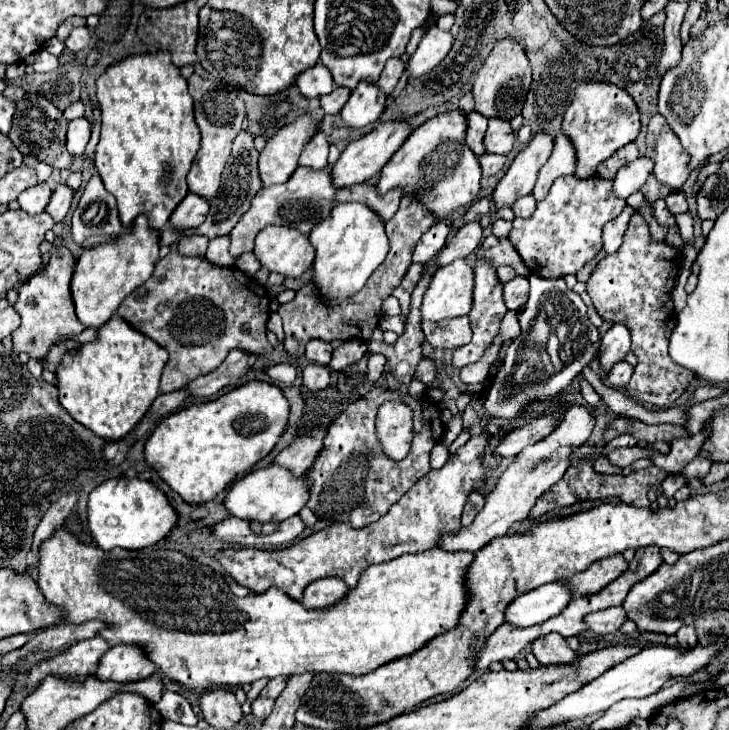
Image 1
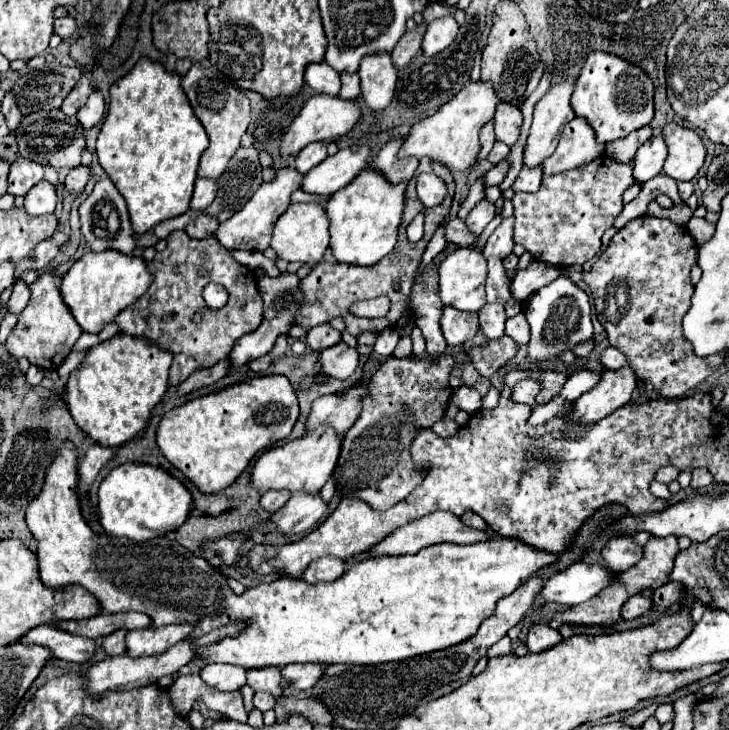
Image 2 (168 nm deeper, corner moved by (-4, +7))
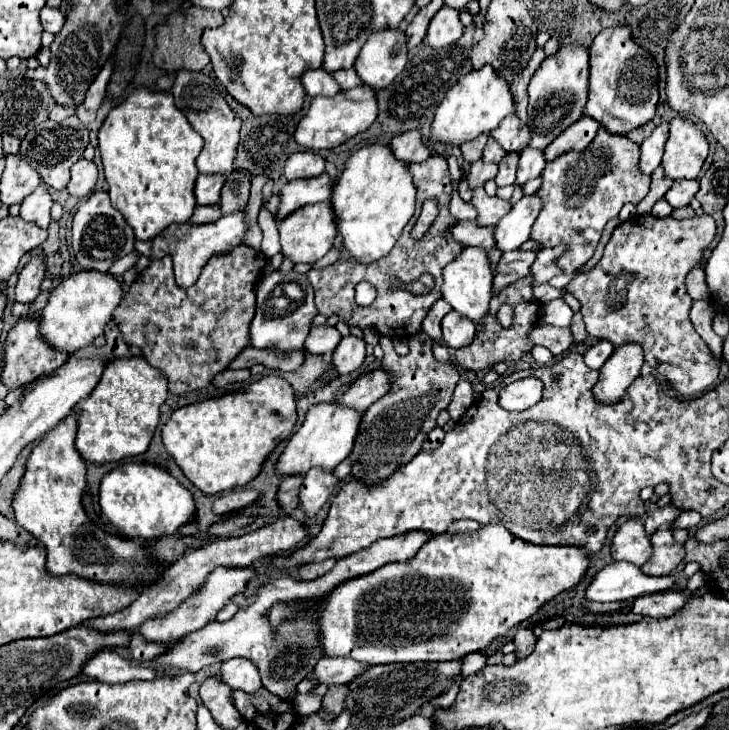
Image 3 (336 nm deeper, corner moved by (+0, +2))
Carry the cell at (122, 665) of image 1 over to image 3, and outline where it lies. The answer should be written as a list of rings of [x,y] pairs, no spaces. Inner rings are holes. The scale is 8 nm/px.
[[[246,566],[246,568],[218,568],[212,570],[212,574],[208,574],[208,578],[204,580],[204,586],[200,586],[198,594],[190,596],[188,600],[184,600],[176,610],[160,616],[160,618],[152,618],[150,622],[144,622],[144,626],[140,626],[140,634],[152,642],[170,642],[176,638],[182,638],[194,630],[204,628],[206,624],[210,624],[218,610],[222,610],[236,594],[242,594],[246,590],[246,584],[250,582],[250,578],[256,574],[254,566]]]

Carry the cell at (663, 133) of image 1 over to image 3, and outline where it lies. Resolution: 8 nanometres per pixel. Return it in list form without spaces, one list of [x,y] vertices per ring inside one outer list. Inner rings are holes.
[[[676,116],[670,122],[670,138],[666,142],[666,152],[662,166],[666,176],[672,180],[696,178],[708,156],[708,140],[704,132],[686,118]]]

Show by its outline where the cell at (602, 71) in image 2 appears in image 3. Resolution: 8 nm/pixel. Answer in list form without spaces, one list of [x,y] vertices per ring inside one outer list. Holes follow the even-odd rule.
[[[626,26],[604,28],[590,46],[590,98],[584,114],[598,120],[612,134],[628,134],[630,130],[650,122],[658,104],[658,64],[640,48]]]

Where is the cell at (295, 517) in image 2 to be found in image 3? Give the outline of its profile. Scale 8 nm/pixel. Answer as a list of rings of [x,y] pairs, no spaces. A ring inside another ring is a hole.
[[[308,470],[300,488],[300,504],[308,516],[314,516],[324,506],[336,488],[336,482],[340,482],[340,478],[334,470]]]

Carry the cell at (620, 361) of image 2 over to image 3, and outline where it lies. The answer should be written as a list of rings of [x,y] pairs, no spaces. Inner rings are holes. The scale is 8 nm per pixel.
[[[598,340],[594,346],[590,346],[586,352],[584,352],[584,362],[594,368],[594,370],[600,370],[602,364],[610,358],[610,354],[614,352],[614,346],[608,342],[608,340]]]

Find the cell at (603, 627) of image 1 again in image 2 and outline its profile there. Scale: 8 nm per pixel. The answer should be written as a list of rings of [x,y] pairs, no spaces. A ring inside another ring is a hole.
[[[634,595],[632,599],[628,599],[624,605],[622,605],[622,611],[620,611],[620,617],[622,619],[636,619],[640,617],[642,613],[646,613],[652,605],[652,599],[646,599],[642,595]]]

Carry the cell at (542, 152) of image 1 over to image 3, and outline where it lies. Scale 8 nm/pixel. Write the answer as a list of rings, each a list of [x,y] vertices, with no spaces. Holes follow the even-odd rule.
[[[580,44],[562,46],[554,56],[542,60],[528,86],[528,126],[532,132],[530,146],[544,150],[558,134],[574,124],[588,102],[588,48]]]

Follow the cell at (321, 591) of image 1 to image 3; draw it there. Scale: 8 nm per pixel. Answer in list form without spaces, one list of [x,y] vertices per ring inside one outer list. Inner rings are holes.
[[[328,558],[328,560],[324,560],[324,562],[310,562],[310,564],[302,564],[302,566],[300,566],[300,570],[298,570],[298,574],[300,574],[300,578],[302,578],[302,580],[314,580],[314,578],[318,578],[318,576],[326,574],[334,564],[336,564],[336,560],[334,560],[334,558]]]

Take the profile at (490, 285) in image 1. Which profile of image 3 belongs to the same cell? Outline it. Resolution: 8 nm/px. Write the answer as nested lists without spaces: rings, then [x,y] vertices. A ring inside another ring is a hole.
[[[526,194],[522,196],[510,214],[506,214],[498,224],[496,224],[496,244],[502,252],[510,252],[520,248],[530,238],[532,224],[536,216],[540,214],[540,196],[538,194]]]

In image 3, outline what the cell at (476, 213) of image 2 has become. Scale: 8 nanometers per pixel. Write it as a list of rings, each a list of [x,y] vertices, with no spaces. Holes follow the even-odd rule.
[[[476,188],[474,194],[472,194],[472,204],[474,208],[478,210],[478,222],[482,226],[492,226],[492,224],[497,224],[512,208],[510,200],[502,200],[502,198],[492,198],[484,192],[484,188]]]

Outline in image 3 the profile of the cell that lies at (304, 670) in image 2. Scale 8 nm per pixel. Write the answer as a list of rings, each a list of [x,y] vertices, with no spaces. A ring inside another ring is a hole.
[[[324,656],[314,668],[314,678],[322,684],[348,684],[348,682],[352,682],[352,678],[358,678],[368,668],[370,668],[370,664],[356,662],[354,658]]]

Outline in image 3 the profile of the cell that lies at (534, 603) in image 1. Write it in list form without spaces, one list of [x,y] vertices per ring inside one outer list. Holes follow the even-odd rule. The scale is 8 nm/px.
[[[614,562],[596,574],[592,584],[586,588],[586,598],[596,602],[634,600],[644,594],[672,590],[674,586],[676,578],[672,574],[648,576],[630,562]]]

